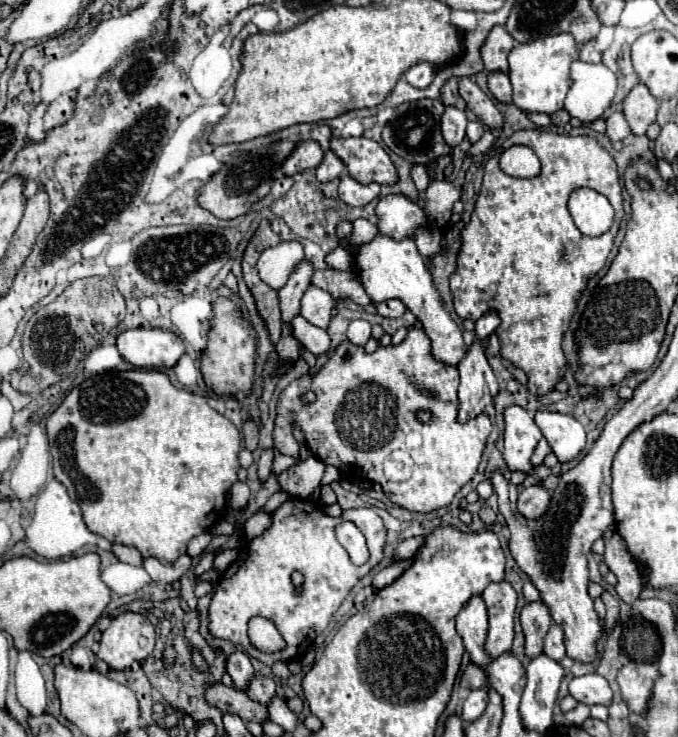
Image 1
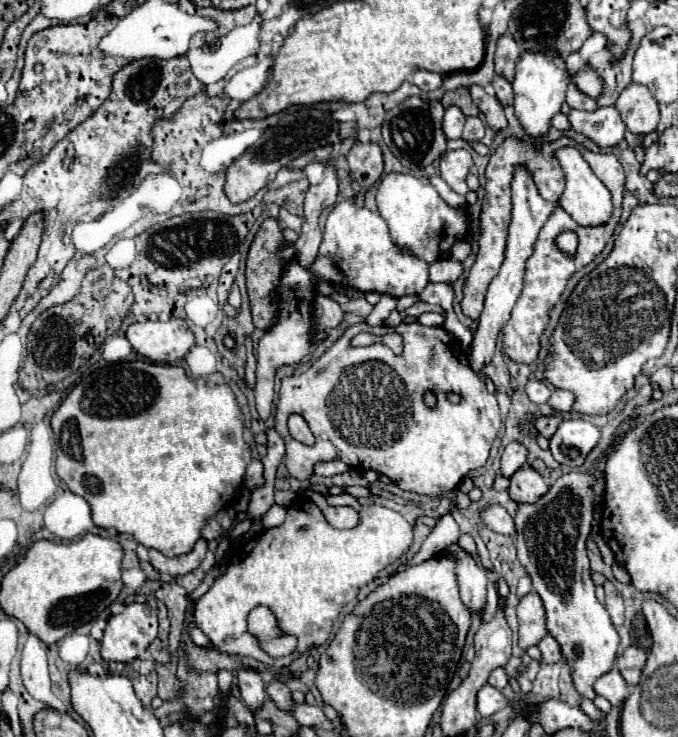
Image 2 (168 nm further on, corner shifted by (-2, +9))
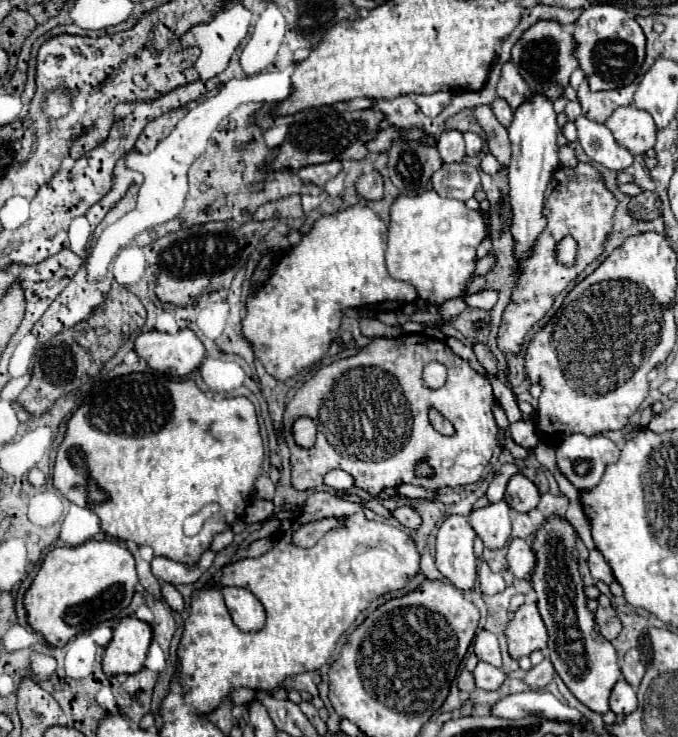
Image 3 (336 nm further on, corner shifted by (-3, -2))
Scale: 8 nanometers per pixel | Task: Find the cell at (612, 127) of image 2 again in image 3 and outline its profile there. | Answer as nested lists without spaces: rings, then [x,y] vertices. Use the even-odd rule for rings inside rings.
[[[585,116],[577,118],[575,124],[579,132],[579,144],[583,146],[583,150],[591,160],[615,172],[625,170],[633,164],[633,156],[615,142],[613,134],[605,124],[591,122]]]

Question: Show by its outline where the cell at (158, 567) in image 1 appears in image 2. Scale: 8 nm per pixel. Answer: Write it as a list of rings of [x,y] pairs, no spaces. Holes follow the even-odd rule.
[[[198,539],[196,545],[194,545],[194,549],[190,553],[178,555],[178,557],[166,557],[166,555],[162,555],[156,549],[150,549],[148,555],[150,555],[152,567],[158,573],[170,575],[170,577],[178,577],[178,575],[186,575],[186,573],[194,571],[202,563],[202,559],[206,555],[206,541]]]

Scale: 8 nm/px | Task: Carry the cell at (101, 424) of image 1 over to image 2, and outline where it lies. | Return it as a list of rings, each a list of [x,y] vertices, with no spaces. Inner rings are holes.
[[[130,361],[130,363],[110,363],[100,367],[98,371],[90,373],[86,379],[82,379],[62,401],[58,411],[52,415],[50,423],[54,429],[54,437],[58,443],[56,449],[56,473],[58,477],[68,485],[68,489],[80,497],[84,497],[90,503],[92,519],[102,529],[116,529],[118,533],[132,535],[138,543],[142,543],[148,549],[158,549],[166,557],[176,557],[182,553],[190,553],[194,543],[200,539],[200,527],[216,515],[228,501],[234,497],[234,491],[242,485],[246,465],[252,461],[252,453],[248,443],[244,441],[244,425],[238,419],[240,409],[238,403],[230,391],[228,385],[206,385],[198,383],[194,379],[188,379],[182,367],[174,365],[160,365],[152,361]]]

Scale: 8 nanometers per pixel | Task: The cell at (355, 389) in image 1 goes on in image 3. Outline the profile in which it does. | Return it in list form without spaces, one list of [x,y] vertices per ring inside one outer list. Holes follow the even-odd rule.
[[[415,334],[415,336],[403,336],[403,338],[373,338],[373,342],[371,342],[367,348],[363,348],[357,356],[351,356],[351,358],[345,358],[345,360],[337,360],[337,362],[333,362],[333,364],[329,364],[329,366],[323,366],[311,380],[307,380],[307,382],[295,392],[293,400],[287,404],[285,414],[283,414],[283,424],[285,424],[287,444],[289,444],[289,448],[291,448],[291,468],[293,468],[293,470],[291,470],[291,474],[293,474],[293,480],[291,480],[291,482],[293,482],[293,488],[297,488],[297,490],[317,490],[317,488],[323,486],[323,476],[325,476],[329,470],[333,470],[333,468],[341,468],[341,470],[349,472],[349,474],[353,476],[353,480],[355,480],[355,486],[361,488],[361,490],[365,490],[365,492],[369,492],[371,496],[377,496],[377,494],[381,494],[385,488],[397,488],[397,486],[401,486],[401,484],[423,486],[423,488],[433,490],[433,492],[439,490],[439,488],[443,488],[443,486],[465,486],[465,484],[473,484],[473,482],[477,482],[477,480],[481,478],[481,474],[483,474],[485,466],[489,464],[491,454],[493,454],[493,450],[495,450],[495,446],[497,446],[497,422],[495,422],[493,412],[491,412],[493,402],[495,402],[495,398],[493,398],[493,390],[491,390],[489,378],[483,376],[483,374],[479,374],[467,360],[459,358],[457,354],[453,354],[453,352],[449,350],[449,346],[445,346],[445,344],[441,344],[441,342],[423,342],[423,338],[421,338],[419,334]],[[433,360],[445,364],[445,366],[447,366],[447,372],[449,372],[447,384],[445,384],[443,388],[439,388],[439,390],[427,388],[427,386],[423,384],[423,380],[421,380],[421,370],[423,370],[423,366],[429,364],[429,362],[433,362]],[[431,408],[435,408],[437,412],[441,412],[441,414],[455,426],[455,436],[443,436],[443,434],[439,434],[439,432],[429,424],[429,410],[431,410]],[[301,416],[311,418],[311,420],[315,422],[315,426],[317,426],[317,440],[315,440],[313,448],[301,448],[301,446],[297,446],[295,440],[293,440],[293,422],[295,422],[297,418],[301,418]],[[423,458],[429,460],[429,462],[431,462],[429,466],[435,470],[435,474],[433,474],[431,478],[419,478],[419,476],[413,474],[415,462],[417,462],[417,460],[423,460]]]

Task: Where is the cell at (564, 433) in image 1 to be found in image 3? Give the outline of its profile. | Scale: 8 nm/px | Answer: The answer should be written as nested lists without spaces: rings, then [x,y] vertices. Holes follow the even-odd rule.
[[[571,434],[557,446],[557,464],[565,478],[579,490],[587,490],[599,484],[605,466],[613,464],[621,450],[605,436],[587,438],[583,434]]]

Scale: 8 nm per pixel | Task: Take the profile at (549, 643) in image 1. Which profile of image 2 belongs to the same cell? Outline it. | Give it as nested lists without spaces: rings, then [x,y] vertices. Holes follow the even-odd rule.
[[[546,635],[540,643],[538,643],[540,651],[542,651],[542,663],[558,663],[562,659],[562,653],[560,653],[560,643],[552,637],[552,635]]]

